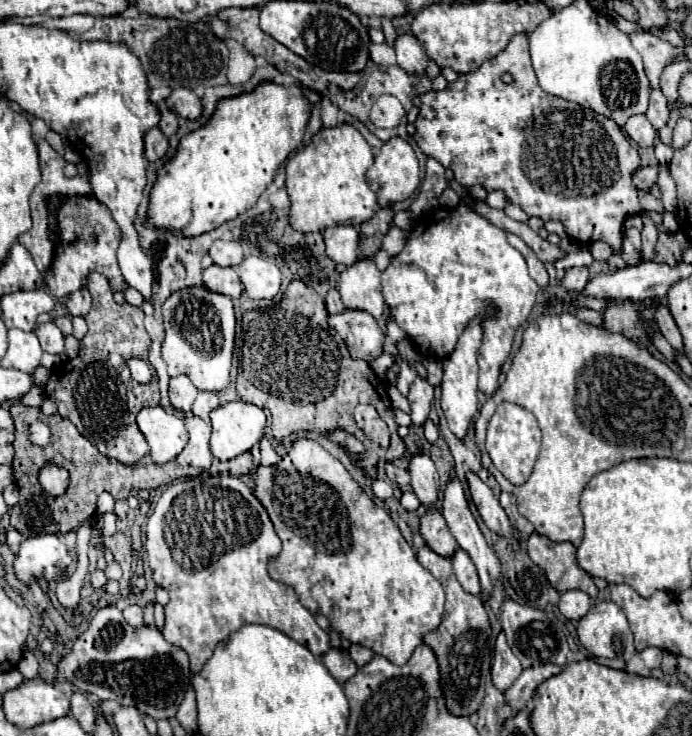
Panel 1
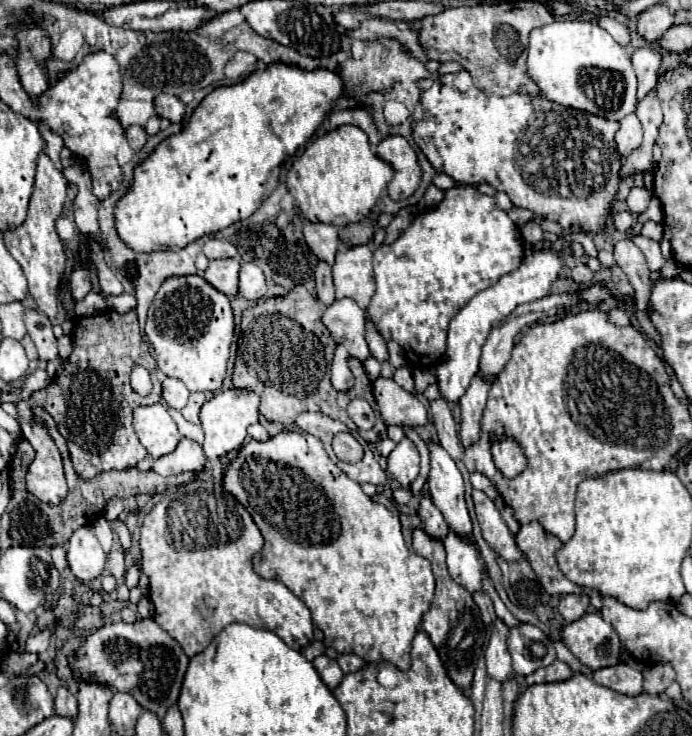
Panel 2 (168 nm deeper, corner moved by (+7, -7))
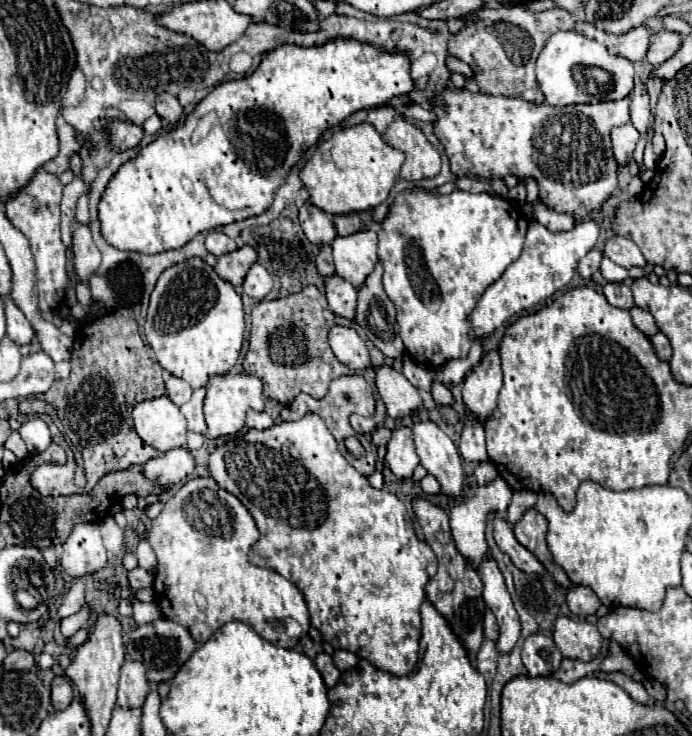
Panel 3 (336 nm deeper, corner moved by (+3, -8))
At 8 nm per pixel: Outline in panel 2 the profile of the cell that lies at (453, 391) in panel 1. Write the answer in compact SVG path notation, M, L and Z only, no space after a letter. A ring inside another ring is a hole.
M528 250L526 256L524 256L524 262L520 264L518 270L500 278L494 286L478 292L456 314L456 318L450 322L450 330L448 330L448 348L444 352L446 358L436 368L438 388L440 388L440 394L446 402L458 402L464 396L466 388L470 386L472 376L478 372L482 346L484 346L488 334L492 332L492 328L500 320L504 320L518 304L534 302L534 300L550 294L550 284L558 278L562 268L564 268L562 266L562 252L556 252L556 250L540 250L540 252Z

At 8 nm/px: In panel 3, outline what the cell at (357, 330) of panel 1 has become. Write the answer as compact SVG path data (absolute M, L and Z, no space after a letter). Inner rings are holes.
M334 273L334 277L326 277L326 297L328 297L328 305L332 309L332 313L354 319L354 311L356 311L356 289L354 285L350 285L348 281L342 281L342 277L338 277Z

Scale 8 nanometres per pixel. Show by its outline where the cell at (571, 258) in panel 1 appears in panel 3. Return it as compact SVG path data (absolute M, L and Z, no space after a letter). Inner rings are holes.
M603 257L600 264L602 276L609 282L622 282L629 277L628 270Z

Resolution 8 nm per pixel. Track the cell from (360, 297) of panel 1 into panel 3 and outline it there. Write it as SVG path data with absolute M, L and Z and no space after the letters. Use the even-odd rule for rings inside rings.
M362 229L346 237L336 237L332 241L332 249L336 273L360 289L378 261L376 233L372 229Z

